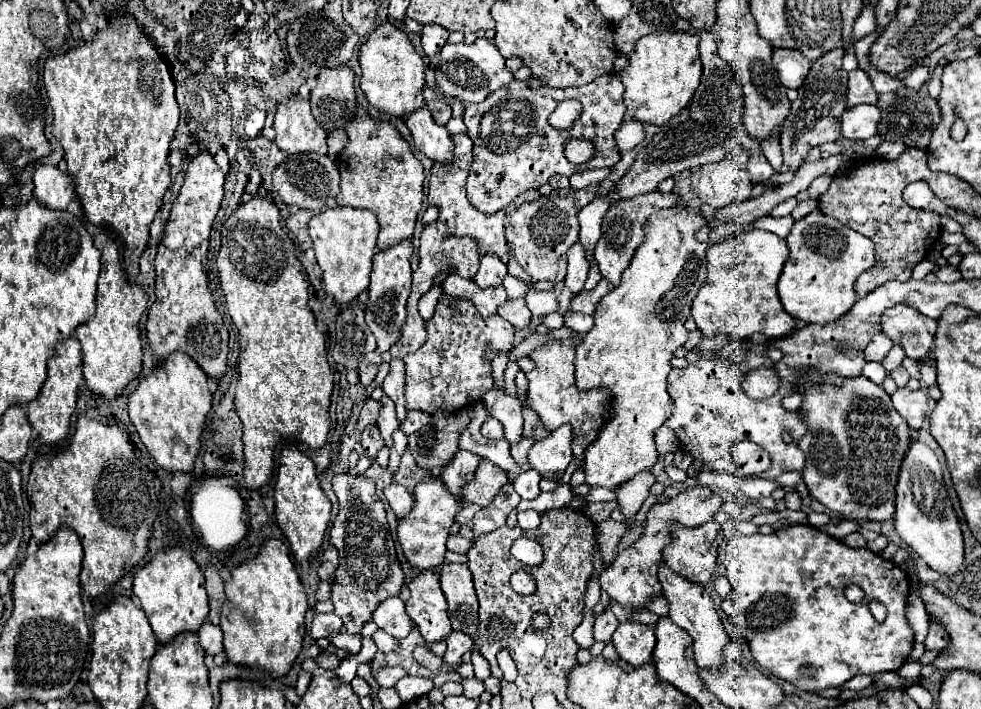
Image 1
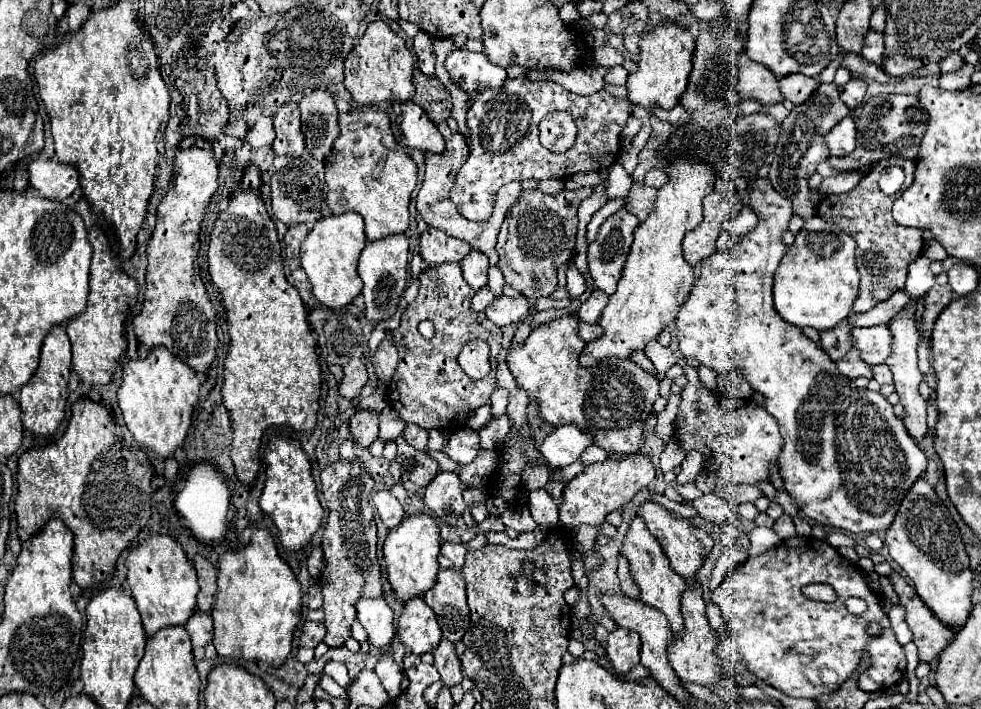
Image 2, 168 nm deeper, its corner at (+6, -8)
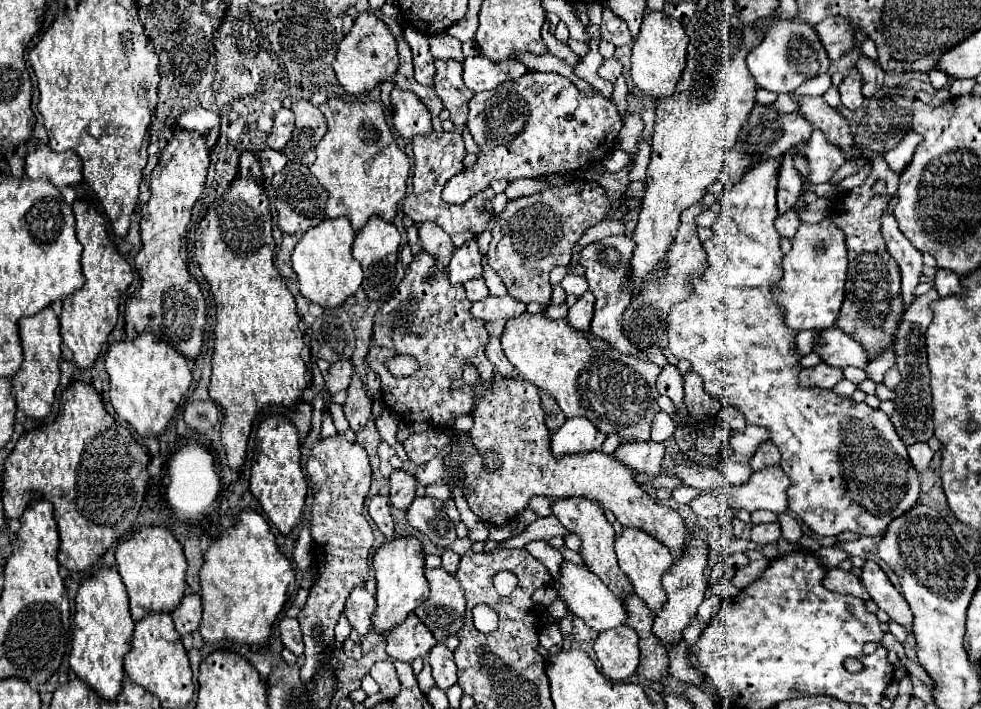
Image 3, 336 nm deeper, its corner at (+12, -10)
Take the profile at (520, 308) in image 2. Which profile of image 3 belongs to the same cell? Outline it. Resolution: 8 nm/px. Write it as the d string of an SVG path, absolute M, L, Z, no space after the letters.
M487 295L485 299L473 303L471 313L473 313L473 317L483 319L483 321L511 319L511 317L515 317L515 315L525 313L525 303L513 299L511 295L503 295L503 297Z

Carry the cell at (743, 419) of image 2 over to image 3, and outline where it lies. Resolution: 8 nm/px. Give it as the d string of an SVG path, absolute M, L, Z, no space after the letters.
M747 425L747 429L743 433L733 433L731 435L731 445L733 445L733 459L737 463L745 463L753 457L755 449L759 447L759 443L763 443L767 439L767 431L763 427L755 427L755 425Z

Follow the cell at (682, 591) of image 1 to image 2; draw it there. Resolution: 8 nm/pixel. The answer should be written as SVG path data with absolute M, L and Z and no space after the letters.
M639 515L633 517L631 527L623 539L623 547L621 553L629 559L629 567L631 567L631 575L637 583L637 587L641 589L641 601L649 607L659 609L669 625L673 635L681 635L683 633L683 619L681 619L681 605L679 605L679 597L683 595L683 589L687 589L687 581L683 577L679 577L677 573L671 571L667 557L663 555L661 545L657 543L657 539L649 533L649 529L645 527L643 519Z

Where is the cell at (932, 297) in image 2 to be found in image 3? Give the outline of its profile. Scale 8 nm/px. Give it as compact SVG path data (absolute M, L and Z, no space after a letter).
M929 289L925 295L917 297L905 311L899 331L895 335L897 343L897 371L901 373L901 381L895 387L895 413L891 415L891 423L901 435L901 441L909 447L913 443L927 443L933 437L933 415L931 415L931 389L929 389L929 367L925 353L925 331L931 323L933 313L929 311L929 303L937 299L937 291Z

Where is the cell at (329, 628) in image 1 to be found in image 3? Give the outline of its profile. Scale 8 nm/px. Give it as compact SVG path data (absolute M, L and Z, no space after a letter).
M283 617L279 621L279 639L295 655L303 655L303 633L297 619Z

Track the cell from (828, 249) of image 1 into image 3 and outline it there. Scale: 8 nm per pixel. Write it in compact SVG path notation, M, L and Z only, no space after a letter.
M825 219L815 225L803 223L791 243L791 251L783 257L783 279L773 289L775 299L785 311L785 325L795 331L821 331L825 327L833 327L845 295L845 235L833 221Z

